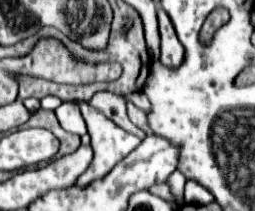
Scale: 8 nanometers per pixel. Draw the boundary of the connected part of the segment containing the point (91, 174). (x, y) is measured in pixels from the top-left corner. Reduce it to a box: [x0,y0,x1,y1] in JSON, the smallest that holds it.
[76,109,140,187]

